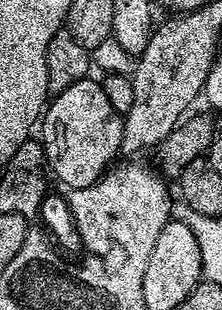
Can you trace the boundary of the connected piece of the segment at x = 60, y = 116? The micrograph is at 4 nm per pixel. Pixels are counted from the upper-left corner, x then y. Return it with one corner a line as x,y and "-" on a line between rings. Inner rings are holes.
89,76
70,84
47,103
38,126
39,141
44,148
46,166
68,190
86,188
97,182
117,161
123,140
123,121
111,106
101,83

